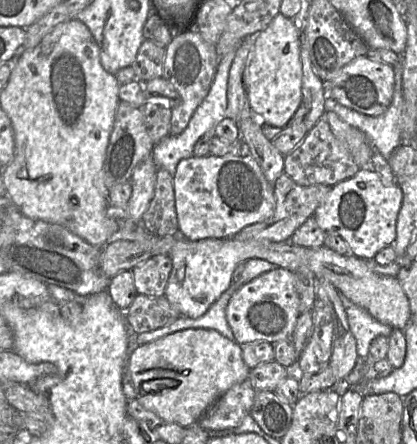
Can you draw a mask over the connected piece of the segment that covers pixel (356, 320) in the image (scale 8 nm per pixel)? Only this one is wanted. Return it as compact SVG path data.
M340 294L348 323L356 340L356 350L360 358L369 356L371 341L377 336L389 337L393 327L381 323L375 319L367 310L356 305L345 295Z

